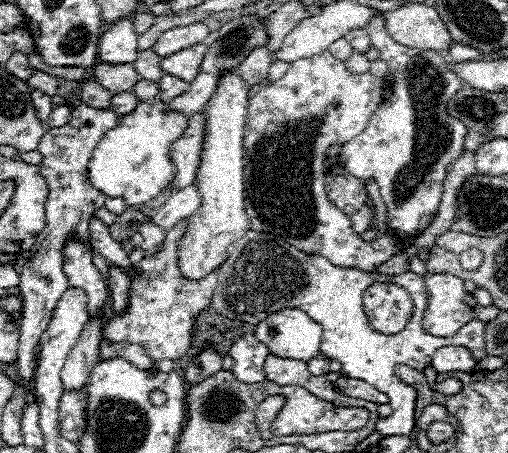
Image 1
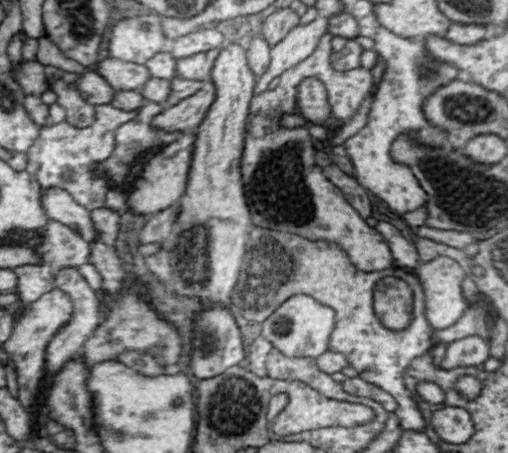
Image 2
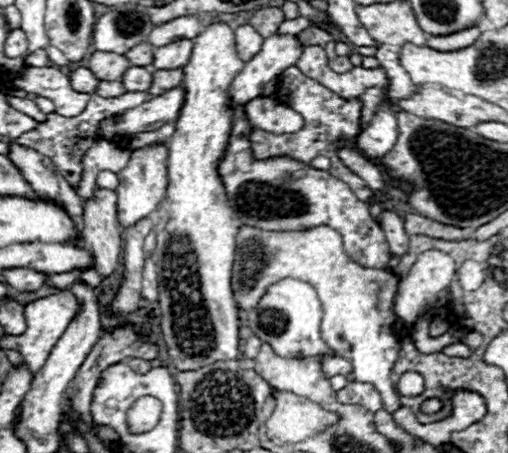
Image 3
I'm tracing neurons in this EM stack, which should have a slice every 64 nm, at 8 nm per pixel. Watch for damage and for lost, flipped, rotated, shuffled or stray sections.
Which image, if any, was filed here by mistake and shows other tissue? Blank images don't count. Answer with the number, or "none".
none

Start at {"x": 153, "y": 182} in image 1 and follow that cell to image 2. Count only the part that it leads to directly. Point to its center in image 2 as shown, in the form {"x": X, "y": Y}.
{"x": 137, "y": 142}

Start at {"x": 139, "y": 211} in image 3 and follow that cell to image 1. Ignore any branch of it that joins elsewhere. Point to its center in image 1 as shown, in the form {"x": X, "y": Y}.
{"x": 186, "y": 152}

